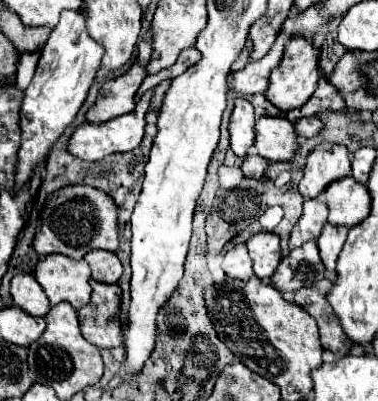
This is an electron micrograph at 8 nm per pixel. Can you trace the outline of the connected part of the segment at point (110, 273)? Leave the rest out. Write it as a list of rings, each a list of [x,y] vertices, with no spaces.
[[[90,251],[84,259],[92,269],[92,279],[98,283],[118,283],[122,277],[122,265],[110,251]]]

